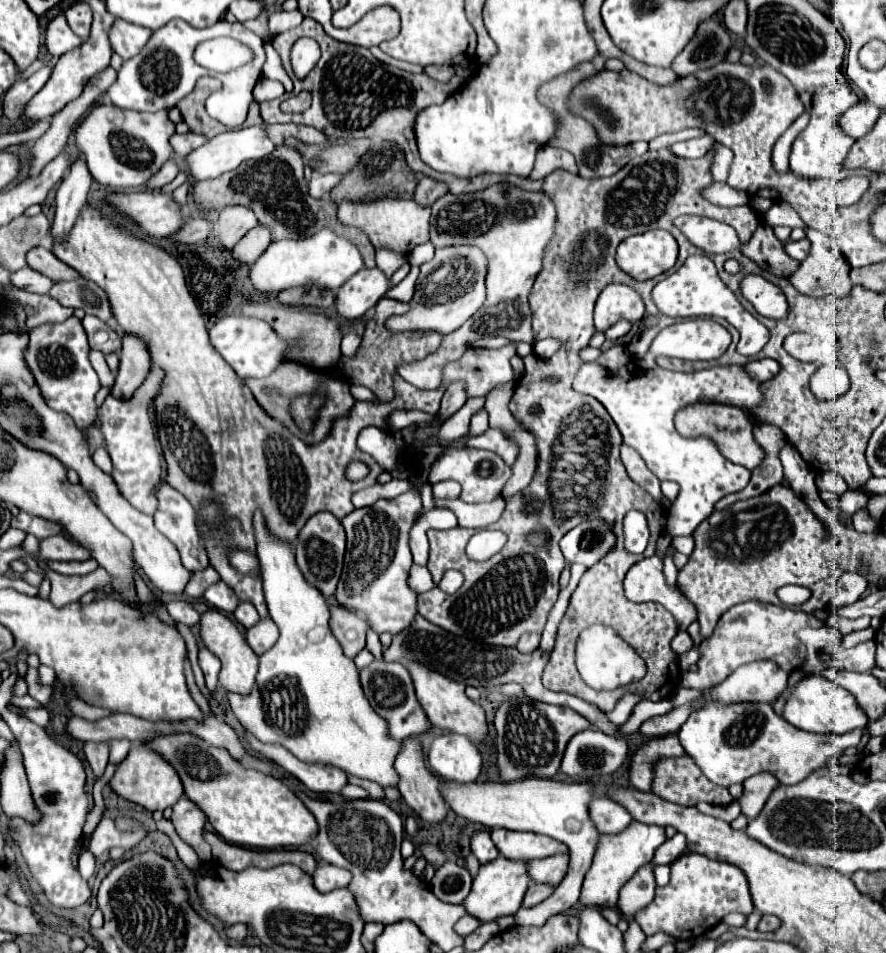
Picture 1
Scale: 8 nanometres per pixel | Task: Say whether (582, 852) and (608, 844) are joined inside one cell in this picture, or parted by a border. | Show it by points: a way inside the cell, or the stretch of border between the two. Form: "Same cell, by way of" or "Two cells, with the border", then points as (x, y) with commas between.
Two cells, with the border (579, 905), (582, 884), (585, 875), (588, 873), (589, 867), (591, 866), (599, 842), (600, 834)

